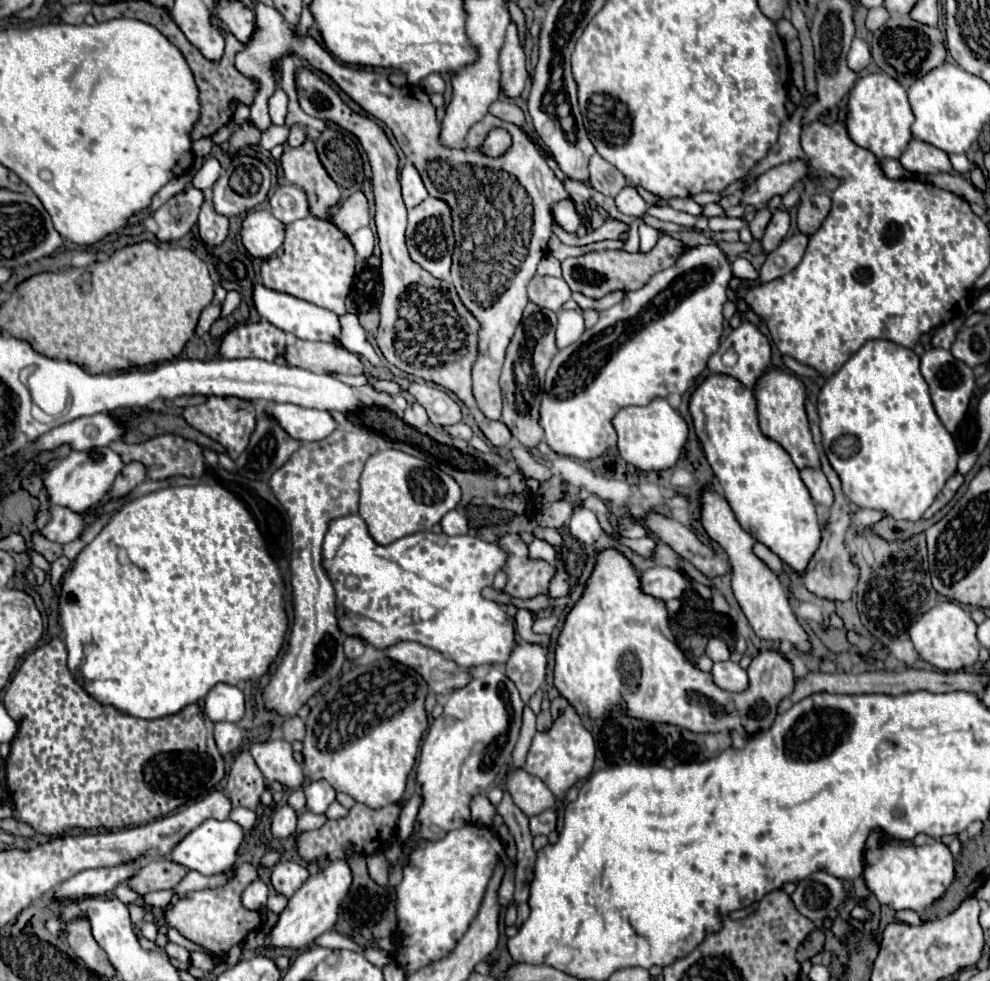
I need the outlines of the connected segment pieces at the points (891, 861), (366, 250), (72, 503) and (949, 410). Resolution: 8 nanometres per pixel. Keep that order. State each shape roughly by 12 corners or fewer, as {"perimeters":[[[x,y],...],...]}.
{"perimeters":[[[928,835],[866,851],[882,905],[922,913],[956,877]],[[370,227],[356,231],[354,249],[366,261],[374,253]],[[110,447],[70,451],[46,477],[48,501],[96,505],[124,467]],[[946,349],[922,355],[934,409],[950,433],[962,423],[974,371]]]}

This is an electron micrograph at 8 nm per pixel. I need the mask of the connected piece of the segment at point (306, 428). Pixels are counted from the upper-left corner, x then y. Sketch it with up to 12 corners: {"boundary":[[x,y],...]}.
{"boundary":[[268,403],[288,435],[320,441],[338,429],[330,413],[294,403]]}

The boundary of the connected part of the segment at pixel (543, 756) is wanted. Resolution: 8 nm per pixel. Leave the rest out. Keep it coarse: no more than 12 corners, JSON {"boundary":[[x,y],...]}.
{"boundary":[[572,705],[536,733],[524,771],[562,801],[592,773],[592,733]]}

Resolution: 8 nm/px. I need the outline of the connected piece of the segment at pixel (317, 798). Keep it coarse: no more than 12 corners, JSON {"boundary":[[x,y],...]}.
{"boundary":[[324,781],[308,783],[308,811],[326,813],[336,791]]}

